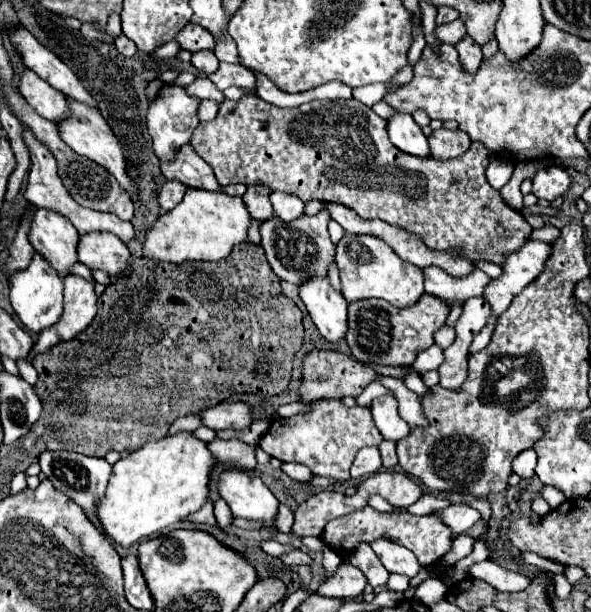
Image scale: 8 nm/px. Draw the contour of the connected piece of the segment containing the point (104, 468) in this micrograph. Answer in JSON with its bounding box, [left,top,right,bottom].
[39,451,111,521]

